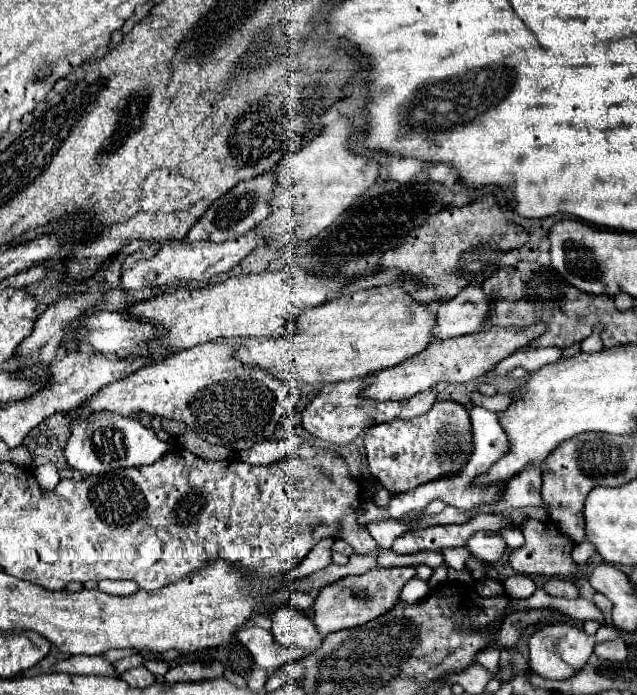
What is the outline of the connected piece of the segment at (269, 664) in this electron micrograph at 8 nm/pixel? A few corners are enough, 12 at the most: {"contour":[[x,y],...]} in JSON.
{"contour":[[244,627],[236,637],[256,665],[276,671],[304,655],[302,649],[276,645],[272,633]]}

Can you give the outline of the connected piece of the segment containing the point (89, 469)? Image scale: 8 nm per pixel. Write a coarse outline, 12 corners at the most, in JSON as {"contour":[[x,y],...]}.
{"contour":[[138,419],[72,421],[64,457],[82,475],[150,465],[172,445]]}

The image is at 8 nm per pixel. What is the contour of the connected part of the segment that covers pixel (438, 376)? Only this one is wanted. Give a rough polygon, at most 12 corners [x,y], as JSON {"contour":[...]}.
{"contour":[[546,325],[436,339],[378,373],[362,397],[402,401],[476,381]]}

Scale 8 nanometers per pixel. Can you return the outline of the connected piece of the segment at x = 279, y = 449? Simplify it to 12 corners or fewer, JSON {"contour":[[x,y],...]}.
{"contour":[[282,441],[258,443],[238,453],[242,461],[268,465],[290,457]]}

